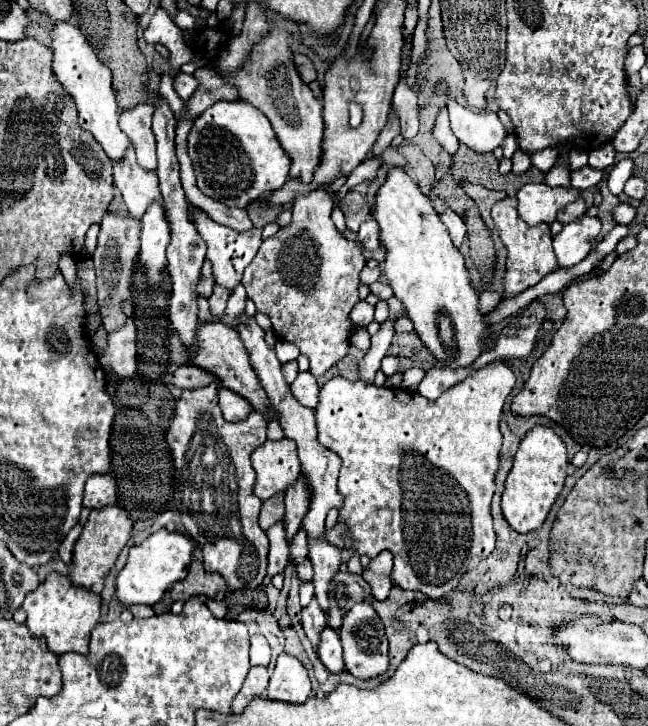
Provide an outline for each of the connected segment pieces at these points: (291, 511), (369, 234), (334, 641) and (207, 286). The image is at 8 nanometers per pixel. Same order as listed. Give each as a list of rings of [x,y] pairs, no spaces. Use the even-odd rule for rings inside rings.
[[[300,480],[286,492],[286,516],[284,516],[284,528],[286,528],[286,540],[290,542],[292,536],[298,532],[304,514],[308,512],[308,488],[304,486],[304,480]]]
[[[368,218],[360,230],[358,230],[358,240],[362,242],[362,246],[366,250],[378,250],[380,248],[380,240],[378,240],[378,228],[376,222],[372,218]]]
[[[324,628],[320,632],[320,644],[318,644],[318,658],[330,672],[342,672],[344,662],[342,662],[342,644],[338,638],[338,632],[332,628]]]
[[[206,260],[204,266],[202,266],[202,272],[200,272],[200,280],[198,280],[198,294],[208,298],[208,296],[212,294],[212,286],[214,286],[214,280],[212,280],[212,266],[210,266],[208,260]]]

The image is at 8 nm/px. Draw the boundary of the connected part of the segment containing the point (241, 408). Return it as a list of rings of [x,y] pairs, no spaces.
[[[220,388],[218,396],[220,396],[220,402],[218,402],[220,410],[222,410],[224,418],[230,420],[230,422],[242,420],[252,410],[252,406],[248,404],[248,400],[244,400],[242,396],[236,396],[236,392],[232,392],[232,390]]]

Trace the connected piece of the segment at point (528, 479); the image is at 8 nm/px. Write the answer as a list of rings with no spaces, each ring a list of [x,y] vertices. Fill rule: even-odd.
[[[534,426],[520,442],[518,452],[514,456],[514,466],[504,482],[504,494],[502,494],[502,514],[506,522],[520,534],[538,530],[552,504],[562,492],[564,480],[566,480],[566,446],[558,434],[554,434],[548,426]]]

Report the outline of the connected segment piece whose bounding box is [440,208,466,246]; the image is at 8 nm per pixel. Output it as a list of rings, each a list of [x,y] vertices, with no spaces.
[[[450,208],[444,214],[440,214],[440,218],[442,218],[444,226],[448,228],[454,246],[462,246],[462,240],[466,238],[466,224],[462,222],[462,218],[456,212],[452,212]]]

